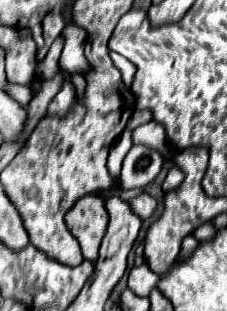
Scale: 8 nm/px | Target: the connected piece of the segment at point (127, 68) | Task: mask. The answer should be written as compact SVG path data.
M110 51L110 57L112 57L112 61L114 61L114 65L120 69L120 73L122 73L122 79L124 79L124 83L126 83L126 87L130 87L130 83L132 83L132 77L134 77L134 73L136 73L136 67L126 59L126 57L122 57L120 53L114 53L114 51Z

